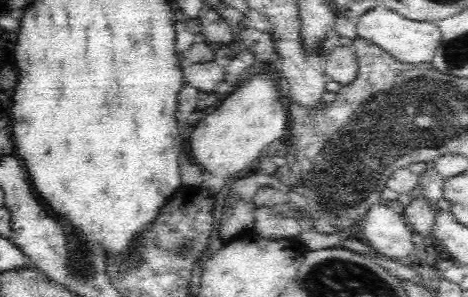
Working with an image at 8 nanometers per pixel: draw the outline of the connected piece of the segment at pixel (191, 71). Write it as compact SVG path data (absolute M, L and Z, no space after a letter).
M210 60L182 68L184 82L197 88L199 91L214 92L218 86L228 78L225 63L218 60Z

